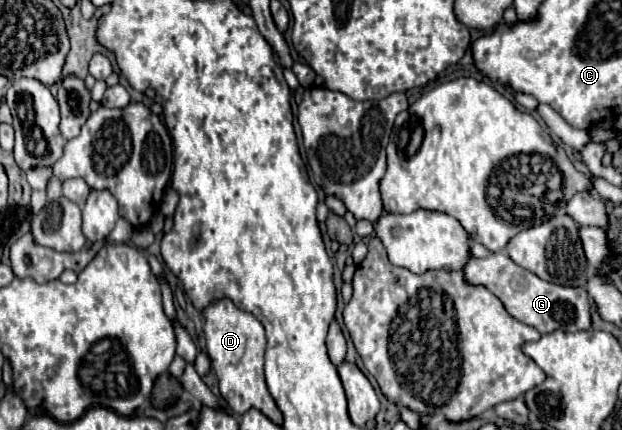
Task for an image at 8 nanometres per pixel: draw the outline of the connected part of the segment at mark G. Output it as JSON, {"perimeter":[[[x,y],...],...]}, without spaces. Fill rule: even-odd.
{"perimeter":[[[493,253],[485,259],[471,259],[465,265],[465,279],[473,285],[485,285],[493,295],[497,295],[509,315],[515,319],[533,325],[539,333],[553,333],[557,329],[563,331],[587,331],[591,329],[591,301],[583,287],[563,287],[549,281],[539,279],[531,271],[515,265],[509,255]]]}

